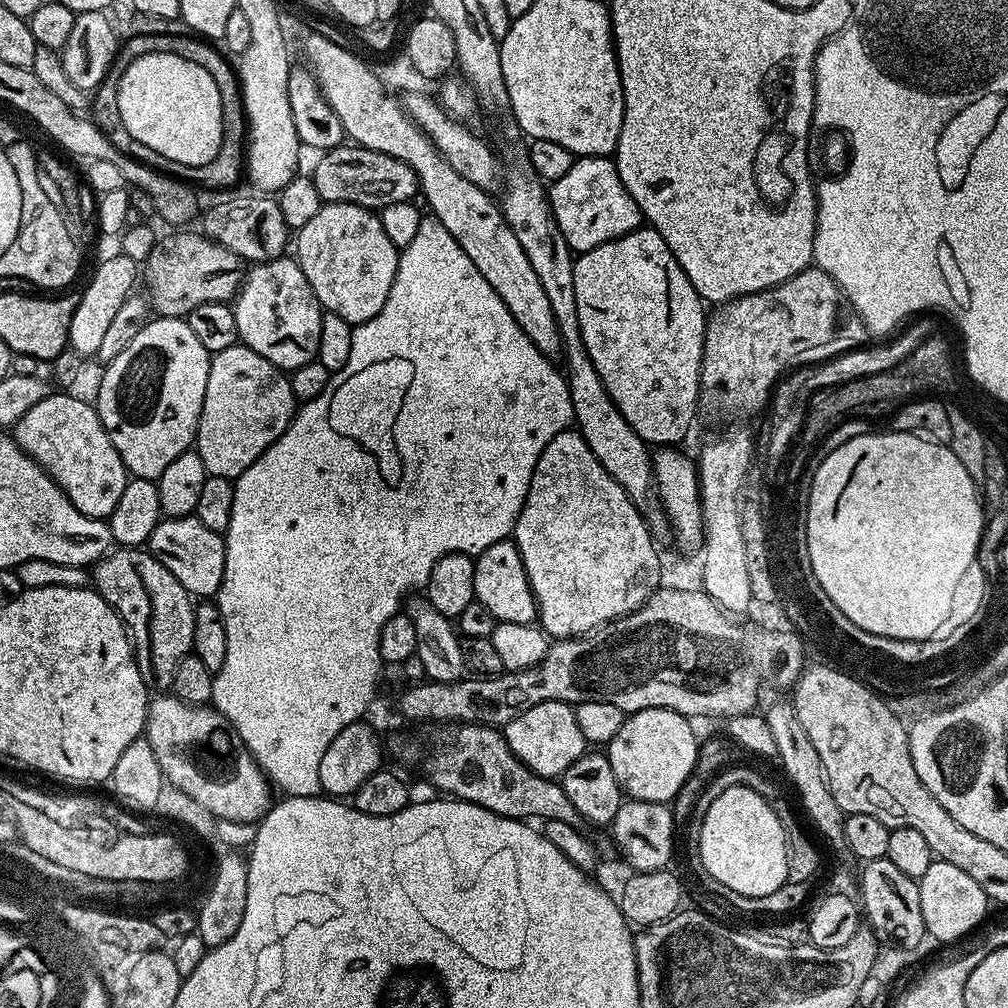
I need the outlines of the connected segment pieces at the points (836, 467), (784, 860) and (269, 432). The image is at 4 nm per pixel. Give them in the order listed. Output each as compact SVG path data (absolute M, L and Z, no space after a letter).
M885 430L868 431L864 436L850 439L845 445L821 459L811 476L812 485L806 489L809 506L805 522L810 566L813 567L814 577L818 578L822 590L826 590L830 602L834 602L834 606L838 606L838 610L842 610L842 614L846 614L846 618L854 622L854 626L860 627L870 635L885 636L895 642L931 640L933 631L946 620L945 612L948 612L948 599L951 598L951 592L957 588L958 581L966 568L976 563L980 535L984 532L986 512L982 507L982 496L978 486L966 472L966 467L954 456L948 444L937 444L935 440L923 440L918 438L915 432Z
M730 786L722 790L701 820L701 864L722 886L731 892L749 896L755 900L763 896L776 896L780 887L788 884L788 833L780 816L771 808L770 800L746 786Z
M242 343L226 346L226 350L210 356L210 374L206 378L206 398L202 402L202 414L196 427L194 450L202 458L209 476L221 476L230 481L249 468L290 426L298 407L292 392L291 379L269 360Z

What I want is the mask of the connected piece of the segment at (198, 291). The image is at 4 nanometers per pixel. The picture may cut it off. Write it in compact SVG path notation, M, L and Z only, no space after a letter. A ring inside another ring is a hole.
M176 230L173 236L161 235L157 239L154 250L150 250L146 267L148 267L148 284L152 287L150 291L150 304L154 309L156 316L179 316L187 317L190 310L194 310L194 306L202 306L206 302L218 302L223 304L231 301L236 293L240 291L241 283L246 275L245 269L242 267L242 261L230 250L226 250L226 246L216 244L207 236L199 231L188 232L192 230Z

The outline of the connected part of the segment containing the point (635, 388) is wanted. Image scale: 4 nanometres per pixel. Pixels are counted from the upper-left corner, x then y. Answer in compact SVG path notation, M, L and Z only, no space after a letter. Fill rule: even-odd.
M651 226L635 228L617 240L606 242L602 246L594 246L594 250L579 253L574 260L574 298L578 302L578 326L582 330L582 342L586 346L586 354L590 354L590 362L594 362L594 370L598 370L598 378L602 378L602 386L610 394L614 406L626 418L626 422L649 446L676 446L680 439L692 428L692 419L698 413L700 398L700 360L704 357L704 325L706 323L705 301L694 290L690 278L678 266L670 246L666 246L666 238L658 234L658 230Z

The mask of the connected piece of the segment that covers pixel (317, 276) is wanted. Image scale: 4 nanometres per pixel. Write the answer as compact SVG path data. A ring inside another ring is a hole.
M324 204L318 214L314 214L314 218L295 233L294 252L295 248L294 259L302 274L306 274L306 282L310 282L324 312L338 314L338 318L346 318L348 324L355 326L374 318L374 314L386 306L390 286L394 286L400 252L394 242L390 242L386 230L382 230L382 222L373 209L353 204Z

